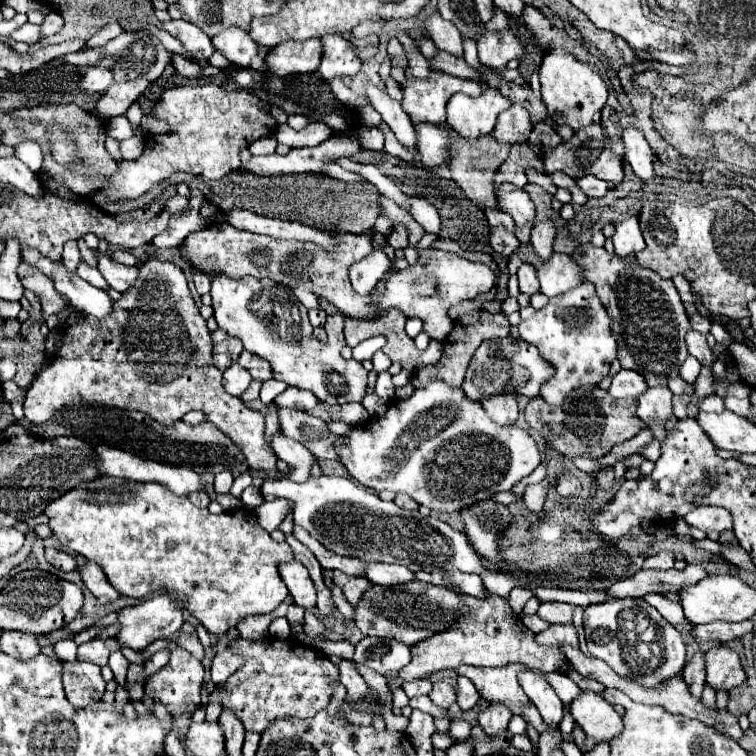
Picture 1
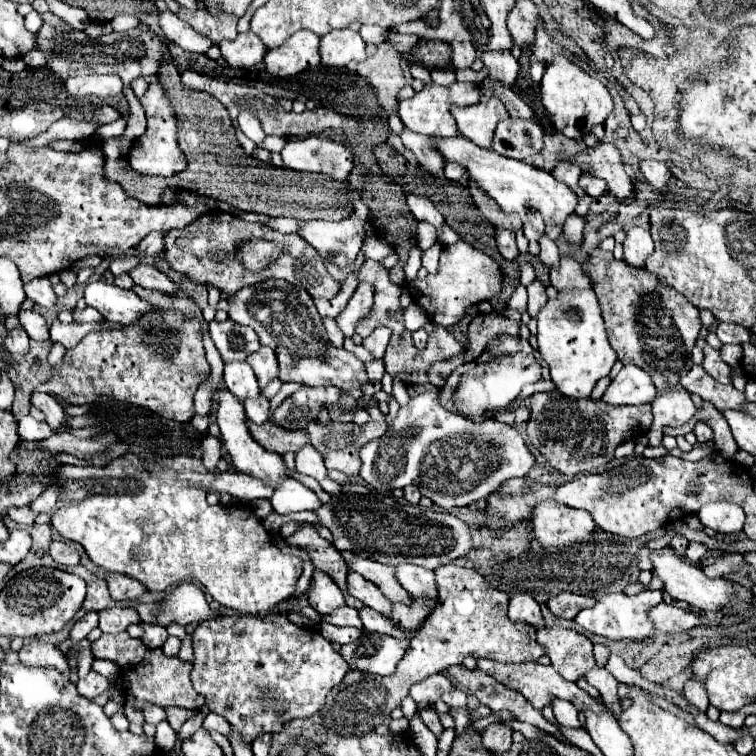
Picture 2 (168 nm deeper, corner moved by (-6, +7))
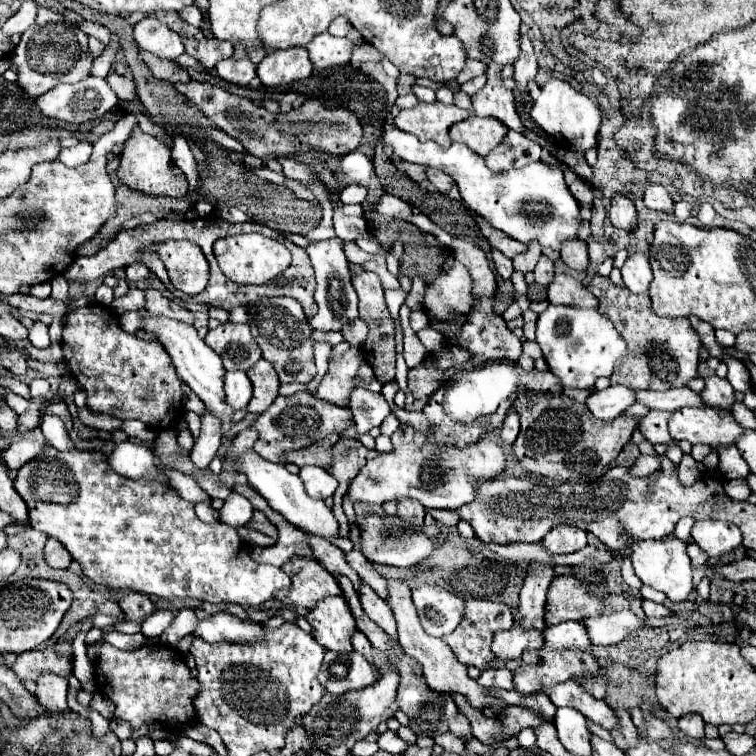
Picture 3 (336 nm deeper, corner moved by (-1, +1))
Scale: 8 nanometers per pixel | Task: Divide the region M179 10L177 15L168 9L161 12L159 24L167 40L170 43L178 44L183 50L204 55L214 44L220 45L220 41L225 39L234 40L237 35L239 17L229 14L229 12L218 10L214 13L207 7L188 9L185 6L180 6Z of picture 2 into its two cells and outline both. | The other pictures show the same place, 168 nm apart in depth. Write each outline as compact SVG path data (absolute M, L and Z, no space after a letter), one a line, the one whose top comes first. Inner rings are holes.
M180 6L178 18L190 24L202 35L209 36L216 45L220 45L221 40L234 40L237 35L237 24L239 17L221 10L212 12L207 7L188 9Z
M168 9L161 12L159 24L170 43L178 44L180 48L190 53L204 55L215 44L209 36L202 35Z

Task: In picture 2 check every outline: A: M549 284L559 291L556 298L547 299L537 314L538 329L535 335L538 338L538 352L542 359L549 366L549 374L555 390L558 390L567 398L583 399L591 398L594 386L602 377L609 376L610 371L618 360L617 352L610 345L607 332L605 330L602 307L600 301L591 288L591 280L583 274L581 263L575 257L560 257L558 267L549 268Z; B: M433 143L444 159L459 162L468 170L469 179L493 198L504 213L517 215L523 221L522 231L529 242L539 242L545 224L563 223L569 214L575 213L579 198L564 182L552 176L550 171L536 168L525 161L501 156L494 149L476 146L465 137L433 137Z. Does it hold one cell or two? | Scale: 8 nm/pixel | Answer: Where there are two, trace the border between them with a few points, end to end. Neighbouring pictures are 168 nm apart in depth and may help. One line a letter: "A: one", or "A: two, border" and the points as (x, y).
A: two, border (590, 287), (566, 288), (559, 291)
B: two, border (523, 221), (530, 210), (537, 210), (546, 223)

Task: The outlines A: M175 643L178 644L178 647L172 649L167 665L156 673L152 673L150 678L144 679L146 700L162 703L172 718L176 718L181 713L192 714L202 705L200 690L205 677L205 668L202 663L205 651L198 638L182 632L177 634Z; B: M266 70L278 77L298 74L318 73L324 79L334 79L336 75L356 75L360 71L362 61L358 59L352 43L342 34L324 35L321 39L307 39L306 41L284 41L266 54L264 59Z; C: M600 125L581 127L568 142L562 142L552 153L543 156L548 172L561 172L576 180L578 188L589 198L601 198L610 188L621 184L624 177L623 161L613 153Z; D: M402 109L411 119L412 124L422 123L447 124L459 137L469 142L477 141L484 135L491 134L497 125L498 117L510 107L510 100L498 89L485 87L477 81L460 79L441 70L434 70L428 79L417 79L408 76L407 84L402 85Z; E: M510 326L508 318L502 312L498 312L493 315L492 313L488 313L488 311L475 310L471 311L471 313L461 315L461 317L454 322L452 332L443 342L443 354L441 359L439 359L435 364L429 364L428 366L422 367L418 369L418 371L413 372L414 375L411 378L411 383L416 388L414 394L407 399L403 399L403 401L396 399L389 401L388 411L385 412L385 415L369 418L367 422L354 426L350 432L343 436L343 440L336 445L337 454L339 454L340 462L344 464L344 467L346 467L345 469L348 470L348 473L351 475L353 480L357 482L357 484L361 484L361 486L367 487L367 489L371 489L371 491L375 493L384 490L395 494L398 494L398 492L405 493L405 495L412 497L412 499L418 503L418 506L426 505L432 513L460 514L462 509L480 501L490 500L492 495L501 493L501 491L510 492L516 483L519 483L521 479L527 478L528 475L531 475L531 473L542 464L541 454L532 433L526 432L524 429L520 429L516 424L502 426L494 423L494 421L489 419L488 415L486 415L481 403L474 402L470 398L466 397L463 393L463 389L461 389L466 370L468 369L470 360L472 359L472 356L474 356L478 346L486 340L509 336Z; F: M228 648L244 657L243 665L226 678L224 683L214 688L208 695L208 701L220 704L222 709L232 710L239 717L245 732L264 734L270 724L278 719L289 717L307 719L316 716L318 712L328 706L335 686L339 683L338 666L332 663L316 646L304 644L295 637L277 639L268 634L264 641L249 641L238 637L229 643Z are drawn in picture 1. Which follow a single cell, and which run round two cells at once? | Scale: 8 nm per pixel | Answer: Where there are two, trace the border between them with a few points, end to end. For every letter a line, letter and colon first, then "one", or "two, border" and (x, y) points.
A: two, border (178, 646), (185, 648), (201, 661)
B: two, border (321, 39), (321, 56), (316, 69), (317, 72)
C: two, border (576, 180), (584, 174), (590, 173), (605, 181), (610, 187)
D: two, border (484, 88), (477, 96), (469, 96), (461, 91), (456, 92), (445, 104), (445, 123)
E: two, border (460, 386), (451, 386), (444, 380), (435, 379), (416, 388)
F: one

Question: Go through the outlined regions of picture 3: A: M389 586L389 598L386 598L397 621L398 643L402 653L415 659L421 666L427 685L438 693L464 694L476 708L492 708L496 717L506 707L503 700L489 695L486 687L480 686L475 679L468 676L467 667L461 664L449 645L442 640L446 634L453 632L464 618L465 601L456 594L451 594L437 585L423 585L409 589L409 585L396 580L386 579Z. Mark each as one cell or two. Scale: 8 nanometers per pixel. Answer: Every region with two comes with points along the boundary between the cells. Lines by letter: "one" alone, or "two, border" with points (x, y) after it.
A: two, border (412, 589), (411, 598), (420, 621), (420, 626), (427, 633), (441, 638)

